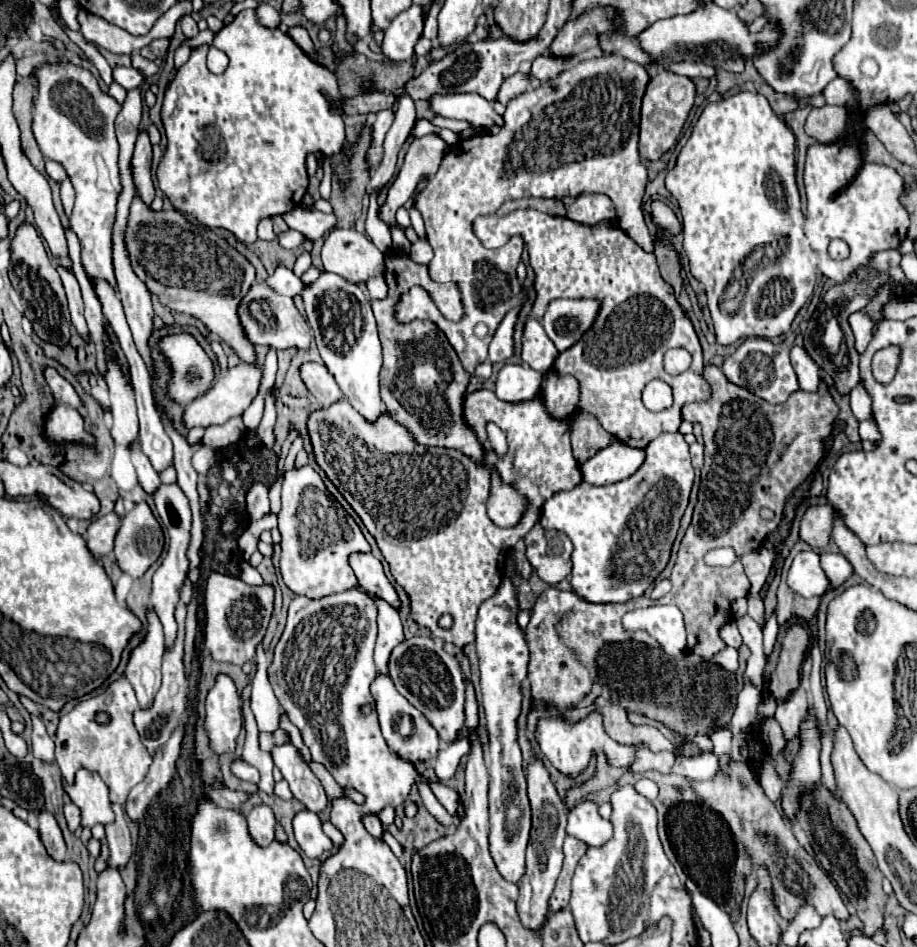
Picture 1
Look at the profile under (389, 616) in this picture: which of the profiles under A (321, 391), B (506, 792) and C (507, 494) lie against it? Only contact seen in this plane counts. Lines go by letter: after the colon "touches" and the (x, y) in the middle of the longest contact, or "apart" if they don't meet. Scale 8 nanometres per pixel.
A: apart
B: apart
C: apart

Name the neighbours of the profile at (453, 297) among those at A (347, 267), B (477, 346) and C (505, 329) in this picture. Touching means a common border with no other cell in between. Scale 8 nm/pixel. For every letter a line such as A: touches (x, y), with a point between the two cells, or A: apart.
A: touches (384, 266)
B: touches (432, 300)
C: apart

